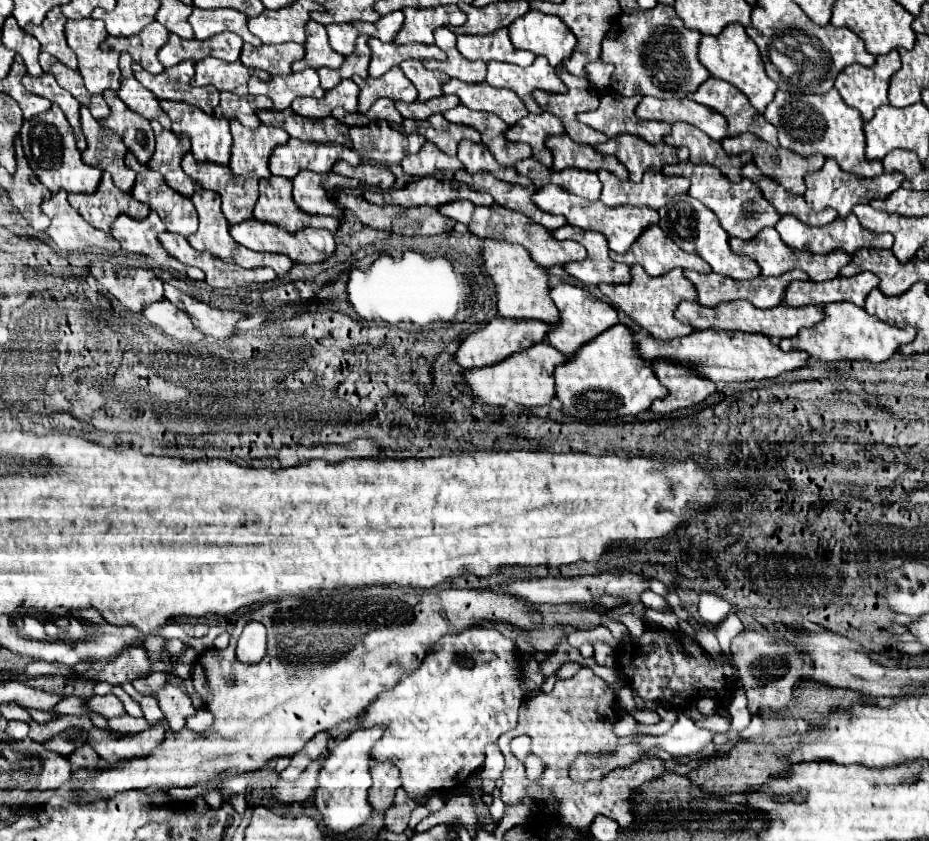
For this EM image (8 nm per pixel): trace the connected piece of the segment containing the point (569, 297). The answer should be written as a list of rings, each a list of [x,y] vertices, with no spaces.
[[[559,284],[559,286],[551,288],[549,294],[551,294],[551,300],[555,302],[555,306],[559,308],[561,320],[559,320],[559,324],[549,326],[547,342],[553,348],[561,350],[561,354],[567,354],[567,358],[571,358],[571,354],[575,354],[581,344],[589,342],[591,338],[595,338],[597,334],[605,332],[607,328],[611,328],[619,322],[617,310],[611,304],[601,302],[599,298],[591,296],[585,288],[579,288],[579,286],[573,286],[573,284]]]

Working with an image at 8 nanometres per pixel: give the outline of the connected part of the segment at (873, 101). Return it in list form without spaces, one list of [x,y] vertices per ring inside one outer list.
[[[897,50],[877,56],[877,62],[871,68],[861,64],[847,66],[835,80],[835,88],[841,98],[855,110],[861,112],[863,120],[869,122],[875,110],[887,102],[889,78],[899,70],[901,58]]]

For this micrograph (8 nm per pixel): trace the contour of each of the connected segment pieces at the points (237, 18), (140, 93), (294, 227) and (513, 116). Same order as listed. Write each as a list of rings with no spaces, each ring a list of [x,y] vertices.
[[[195,8],[189,16],[189,24],[193,26],[195,38],[207,40],[219,32],[235,32],[243,38],[243,42],[249,42],[253,46],[259,46],[261,40],[253,36],[247,28],[247,16],[239,10],[199,10]]]
[[[123,52],[121,60],[119,60],[119,68],[121,68],[121,88],[117,92],[117,96],[137,114],[141,114],[147,120],[159,120],[159,124],[163,128],[171,128],[169,116],[163,114],[159,100],[155,98],[155,94],[151,94],[151,90],[145,90],[145,86],[141,86],[131,70],[131,54]]]
[[[271,176],[259,180],[259,200],[255,204],[255,218],[273,222],[289,232],[297,232],[303,226],[337,230],[339,220],[333,216],[315,216],[299,210],[291,196],[291,180],[283,176]]]
[[[449,80],[447,84],[443,84],[443,94],[459,96],[461,104],[469,106],[471,110],[493,112],[509,126],[513,126],[515,122],[519,122],[519,118],[525,118],[529,114],[515,92],[493,88],[487,82],[467,84],[461,80]]]

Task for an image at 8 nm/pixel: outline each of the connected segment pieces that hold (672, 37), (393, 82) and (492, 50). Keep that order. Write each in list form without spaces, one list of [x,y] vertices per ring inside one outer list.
[[[657,4],[651,10],[621,14],[603,38],[601,60],[615,64],[611,88],[623,96],[685,98],[709,78],[707,68],[697,58],[701,34],[689,30],[673,6]]]
[[[399,66],[391,68],[387,74],[381,78],[353,78],[357,86],[361,88],[359,92],[359,112],[367,112],[371,104],[379,98],[391,98],[391,100],[403,100],[403,102],[415,102],[417,100],[417,90],[409,82],[409,78],[399,70]]]
[[[499,28],[495,34],[487,36],[457,36],[457,50],[467,60],[499,60],[499,62],[511,62],[517,66],[529,66],[535,60],[535,54],[517,50],[511,44],[507,28]]]

